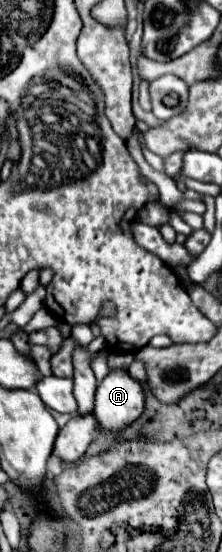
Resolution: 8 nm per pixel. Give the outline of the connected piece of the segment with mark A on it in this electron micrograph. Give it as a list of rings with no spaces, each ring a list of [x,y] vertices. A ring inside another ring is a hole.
[[[114,368],[96,388],[94,416],[106,430],[120,432],[144,410],[142,384],[128,370]]]

